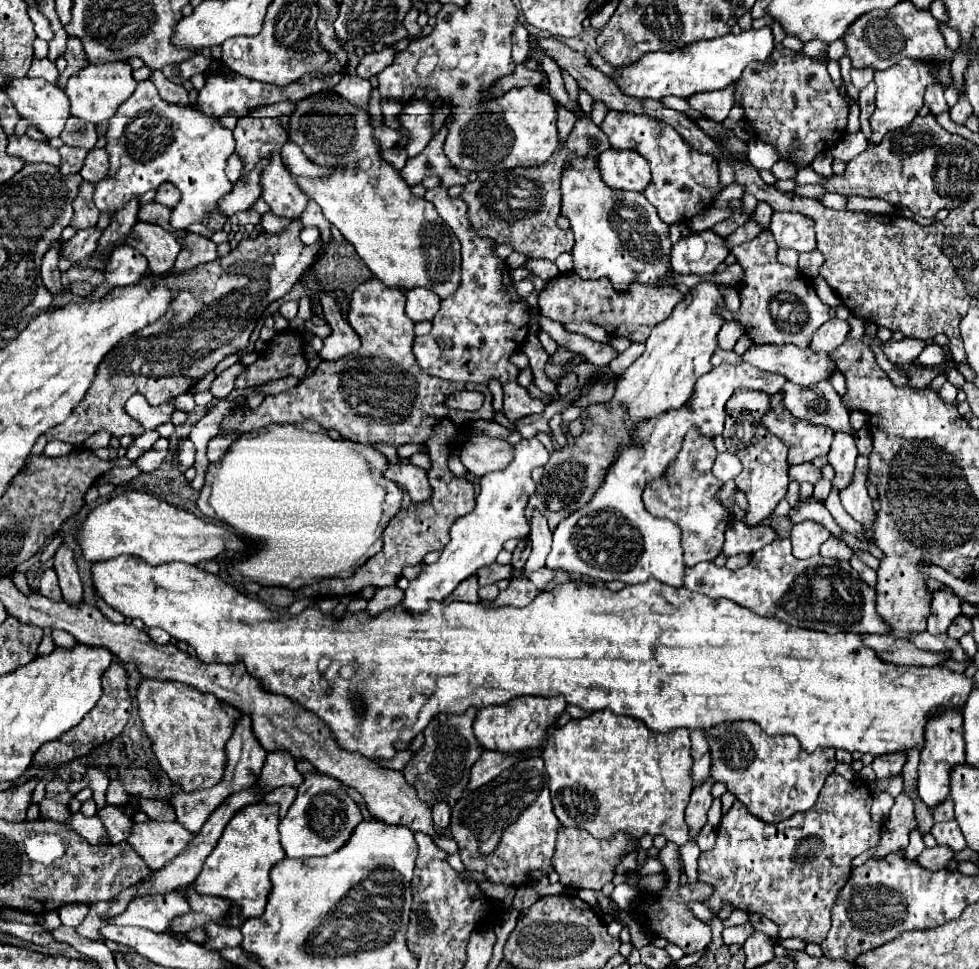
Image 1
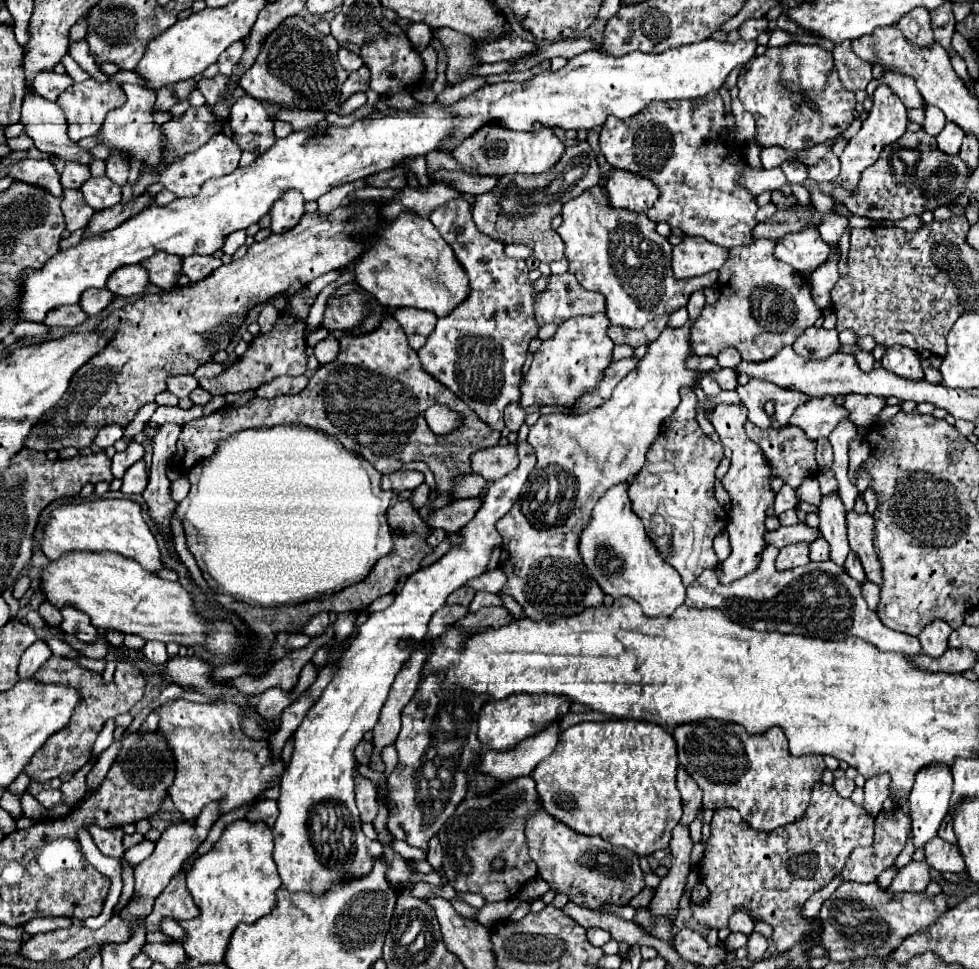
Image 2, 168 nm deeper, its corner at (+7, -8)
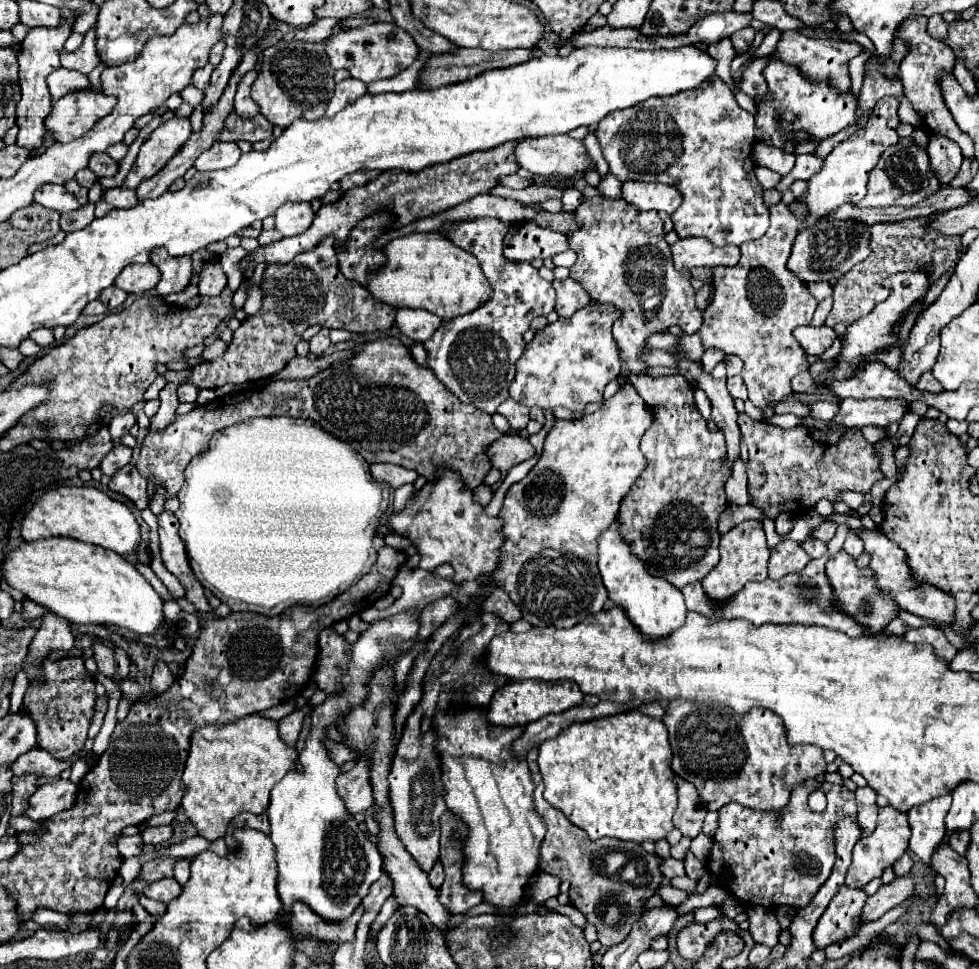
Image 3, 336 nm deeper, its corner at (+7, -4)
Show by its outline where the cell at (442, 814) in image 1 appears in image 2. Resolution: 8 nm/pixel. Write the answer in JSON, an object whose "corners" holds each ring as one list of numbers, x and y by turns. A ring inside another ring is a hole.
{"corners":[[436,836,430,840,430,848,428,848,426,860,428,860,428,864,430,864,436,872,442,868,442,846,440,846,440,842,438,842]]}

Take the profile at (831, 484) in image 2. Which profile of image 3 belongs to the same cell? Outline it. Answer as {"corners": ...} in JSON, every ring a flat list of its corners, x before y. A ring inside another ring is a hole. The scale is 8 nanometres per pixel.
{"corners":[[840,492,840,500,856,510,864,502,864,494,858,494,858,492]]}

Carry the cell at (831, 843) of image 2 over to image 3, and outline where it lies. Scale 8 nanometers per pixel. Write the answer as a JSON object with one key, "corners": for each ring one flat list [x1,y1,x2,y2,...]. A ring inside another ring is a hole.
{"corners":[[806,780,796,786,788,808,778,814,754,812,740,804,726,804,718,810,720,820,706,866,716,882,726,886,742,904,760,904,764,908,782,904,806,906,832,872,836,860,836,822,840,818,856,818,856,812,856,796,852,790,828,782,820,784,818,780],[818,788,822,788,828,798,828,808,824,812,812,812,808,808,808,796]]}

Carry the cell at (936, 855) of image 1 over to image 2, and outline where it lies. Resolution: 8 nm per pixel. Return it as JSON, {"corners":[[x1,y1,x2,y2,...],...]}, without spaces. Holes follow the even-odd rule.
{"corners":[[910,862,904,866,888,886,888,892,902,894,902,892,924,892,930,884,930,868,926,862]]}

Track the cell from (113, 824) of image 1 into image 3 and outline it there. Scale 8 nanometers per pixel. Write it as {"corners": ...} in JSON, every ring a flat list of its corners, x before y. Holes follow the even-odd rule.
{"corners":[[170,826,146,828,146,830,142,832,142,840,144,840,146,844,154,844,154,846,158,846,158,844,164,844,164,842,166,842,170,836,172,836,172,828,170,828]]}

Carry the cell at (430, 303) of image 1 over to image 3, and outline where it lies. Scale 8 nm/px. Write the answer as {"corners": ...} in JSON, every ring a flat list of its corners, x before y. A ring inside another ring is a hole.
{"corners":[[398,308,396,312,396,326,406,334,410,340,426,342,442,324,442,318,428,310,412,310,412,308]]}

